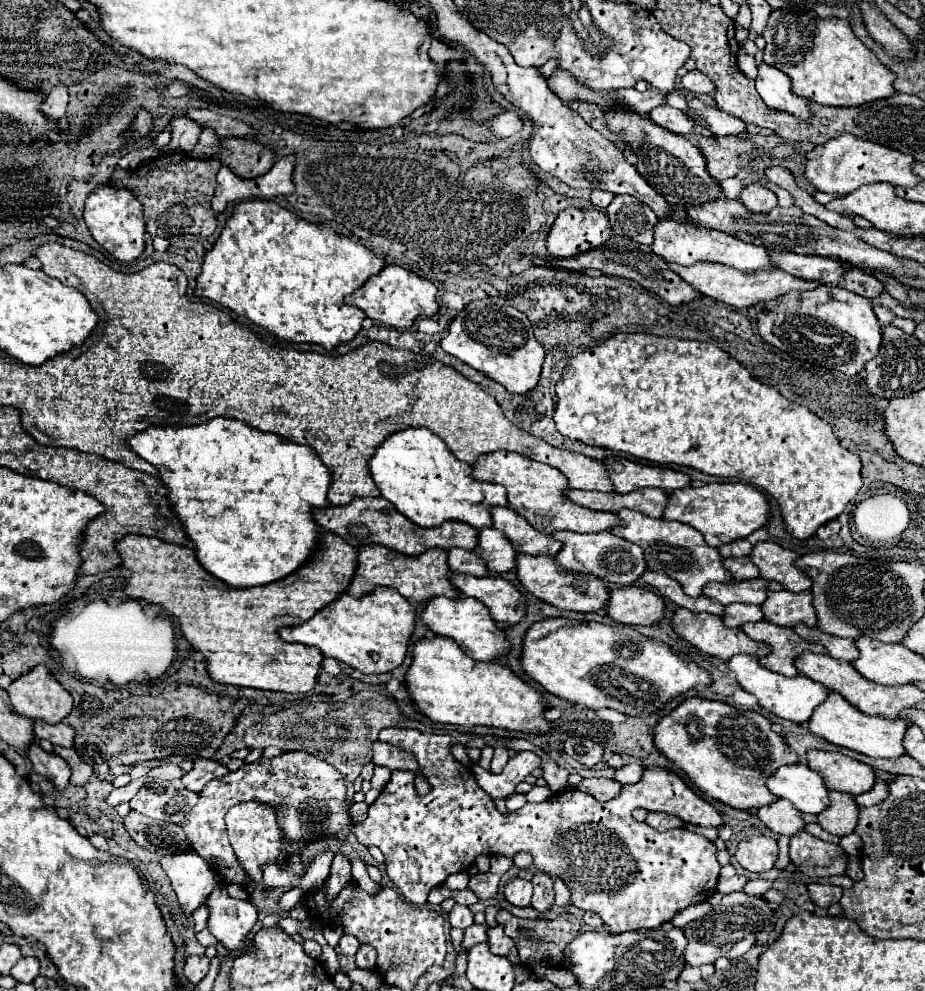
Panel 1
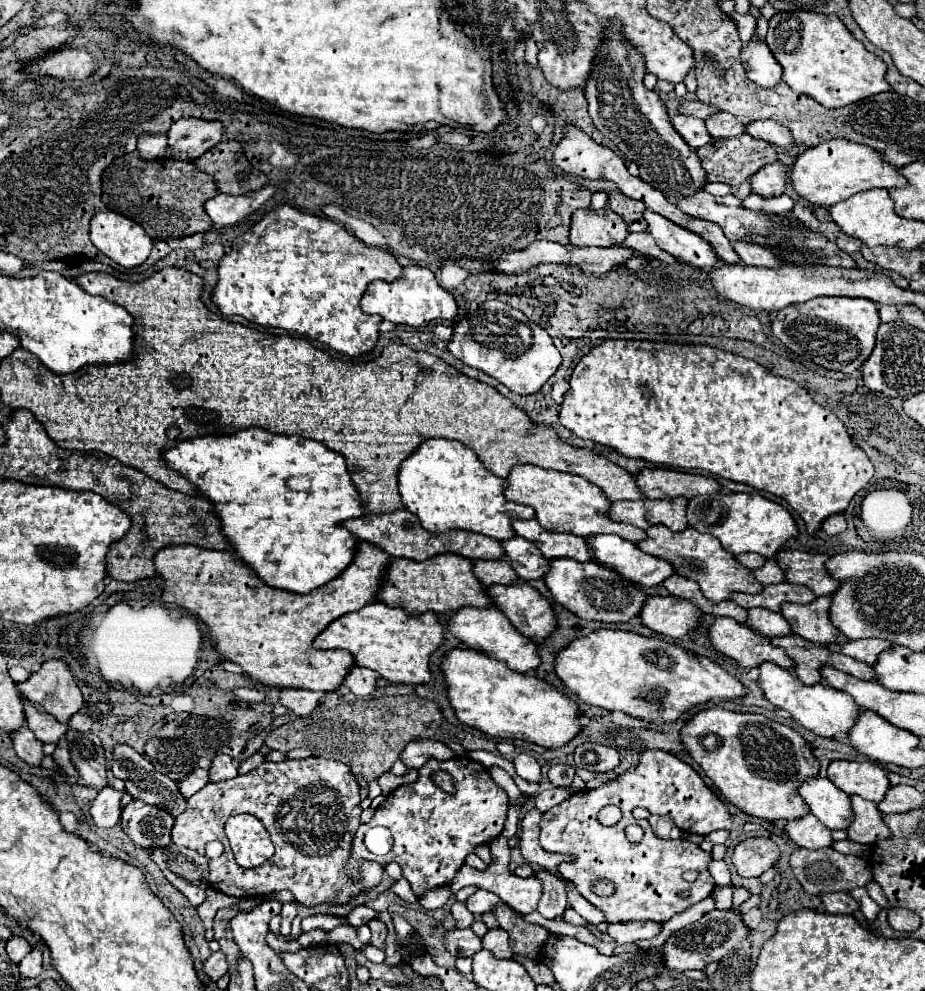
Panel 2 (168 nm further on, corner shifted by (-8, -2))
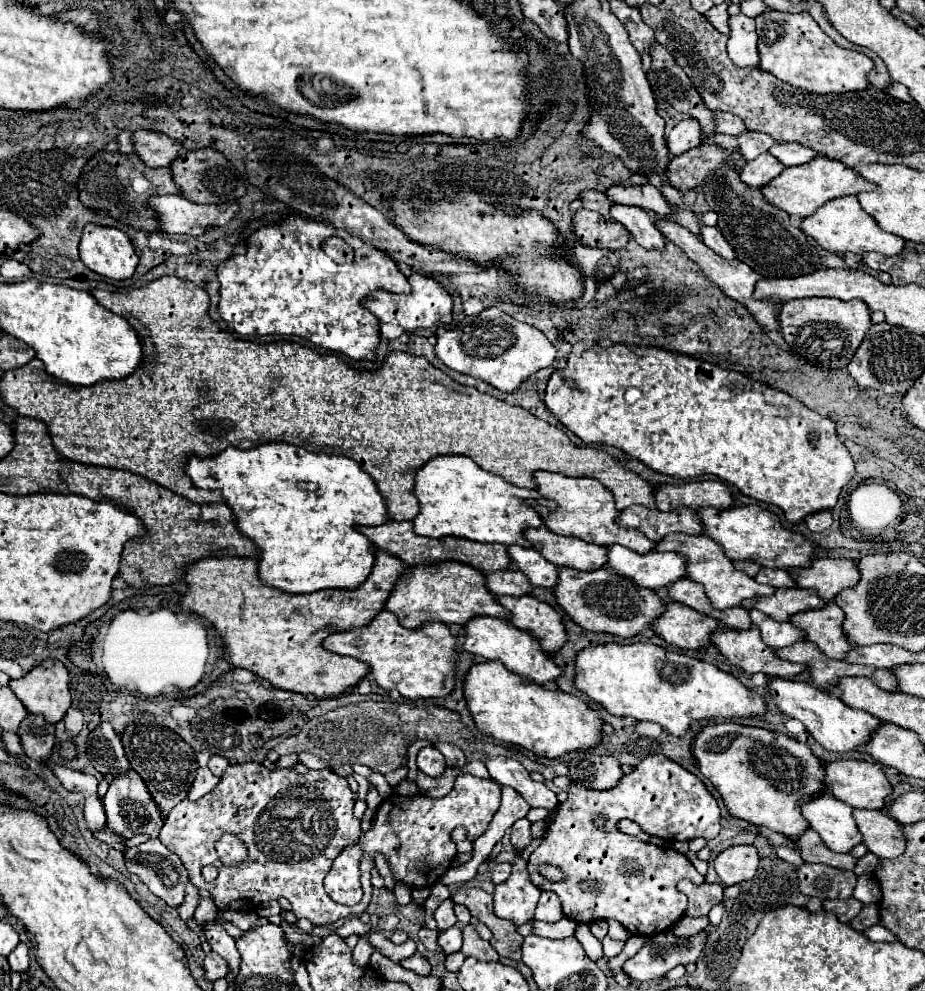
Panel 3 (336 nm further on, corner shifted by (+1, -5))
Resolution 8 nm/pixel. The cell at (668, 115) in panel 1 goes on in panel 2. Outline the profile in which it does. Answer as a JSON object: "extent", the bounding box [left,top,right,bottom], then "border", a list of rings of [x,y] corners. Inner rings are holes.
{"extent":[672,115,710,149],"border":[[[674,115],[672,125],[692,149],[698,149],[710,141],[710,133],[706,131],[706,125],[702,119],[696,119],[690,115]]]}

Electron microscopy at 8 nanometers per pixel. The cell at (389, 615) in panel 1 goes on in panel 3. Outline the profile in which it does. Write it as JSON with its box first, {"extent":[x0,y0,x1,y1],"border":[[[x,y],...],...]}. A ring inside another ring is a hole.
{"extent":[323,610,455,698],"border":[[[383,610],[367,626],[333,632],[325,638],[323,648],[335,654],[353,656],[369,666],[369,676],[385,690],[397,690],[403,698],[445,698],[453,690],[455,636],[441,622],[427,622],[419,630],[405,630],[397,618]]]}

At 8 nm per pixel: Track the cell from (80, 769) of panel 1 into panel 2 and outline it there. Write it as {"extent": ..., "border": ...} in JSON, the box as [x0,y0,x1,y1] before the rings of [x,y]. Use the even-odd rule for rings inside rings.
{"extent":[52,739,76,775],"border":[[[60,739],[58,743],[56,743],[56,751],[52,753],[52,759],[56,761],[56,765],[60,765],[68,775],[74,775],[76,773],[76,769],[72,767],[72,763],[70,763],[70,755],[68,755],[68,743],[64,741],[64,739]]]}

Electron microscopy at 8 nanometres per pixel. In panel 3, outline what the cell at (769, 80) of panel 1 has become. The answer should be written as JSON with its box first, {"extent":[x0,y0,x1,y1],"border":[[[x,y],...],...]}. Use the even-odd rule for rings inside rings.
{"extent":[727,14,759,68],"border":[[[737,14],[731,16],[729,26],[731,32],[727,42],[727,52],[733,64],[737,64],[739,68],[759,68],[755,22],[745,14]]]}

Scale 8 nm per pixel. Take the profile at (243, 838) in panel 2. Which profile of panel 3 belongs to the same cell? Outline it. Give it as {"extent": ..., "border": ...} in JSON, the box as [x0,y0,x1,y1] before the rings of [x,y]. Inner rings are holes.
{"extent":[215,832,249,866],"border":[[[229,832],[221,834],[221,838],[215,844],[215,850],[225,866],[241,864],[241,862],[245,862],[245,856],[249,854],[245,844],[241,844],[241,840],[237,840],[237,836],[233,836]]]}

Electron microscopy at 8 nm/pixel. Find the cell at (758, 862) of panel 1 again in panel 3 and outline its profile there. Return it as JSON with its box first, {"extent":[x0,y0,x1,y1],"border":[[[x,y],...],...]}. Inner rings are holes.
{"extent":[715,844,759,886],"border":[[[753,844],[731,846],[715,858],[715,870],[725,886],[733,886],[751,880],[759,868],[759,852]]]}

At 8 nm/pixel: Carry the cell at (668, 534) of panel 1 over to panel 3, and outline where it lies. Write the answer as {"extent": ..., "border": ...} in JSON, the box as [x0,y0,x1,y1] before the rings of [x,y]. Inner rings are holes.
{"extent":[655,534,775,610],"border":[[[667,534],[661,542],[657,542],[655,546],[657,552],[665,550],[665,552],[677,552],[681,556],[685,556],[687,560],[687,574],[691,580],[699,582],[705,586],[705,594],[711,600],[713,608],[725,610],[725,608],[733,608],[733,606],[741,606],[743,600],[749,598],[761,598],[761,596],[769,596],[775,592],[773,586],[765,586],[765,584],[757,584],[753,578],[749,578],[745,572],[739,572],[733,568],[733,562],[729,558],[725,558],[723,550],[719,544],[715,544],[709,536],[689,536],[689,534]]]}

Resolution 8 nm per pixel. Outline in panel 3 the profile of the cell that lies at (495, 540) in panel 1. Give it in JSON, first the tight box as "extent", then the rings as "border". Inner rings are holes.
{"extent":[507,546,557,588],"border":[[[509,546],[507,554],[511,562],[529,578],[533,586],[553,588],[557,582],[557,566],[547,562],[535,548]]]}

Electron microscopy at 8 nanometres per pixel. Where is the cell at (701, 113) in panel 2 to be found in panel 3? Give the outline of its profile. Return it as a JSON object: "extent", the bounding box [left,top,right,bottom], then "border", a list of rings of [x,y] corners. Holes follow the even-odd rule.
{"extent":[715,112,745,136],"border":[[[715,112],[717,116],[717,132],[723,132],[723,134],[729,134],[729,136],[735,136],[735,134],[741,134],[745,132],[745,124],[741,122],[741,118],[729,114],[729,112]]]}

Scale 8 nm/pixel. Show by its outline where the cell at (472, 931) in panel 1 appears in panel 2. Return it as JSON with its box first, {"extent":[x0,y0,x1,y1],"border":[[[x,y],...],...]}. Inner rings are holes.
{"extent":[444,929,482,957],"border":[[[452,929],[444,933],[444,947],[456,957],[470,957],[482,949],[482,939],[472,929]]]}

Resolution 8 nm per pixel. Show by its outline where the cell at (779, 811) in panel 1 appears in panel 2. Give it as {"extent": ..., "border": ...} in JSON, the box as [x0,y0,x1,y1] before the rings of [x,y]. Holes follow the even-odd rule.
{"extent":[786,813,834,849],"border":[[[812,813],[786,823],[786,833],[798,847],[804,849],[826,849],[834,845],[830,829],[826,829]]]}

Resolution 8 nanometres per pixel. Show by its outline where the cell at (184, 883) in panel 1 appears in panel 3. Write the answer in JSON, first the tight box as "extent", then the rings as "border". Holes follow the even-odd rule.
{"extent":[125,838,189,906],"border":[[[159,838],[155,840],[147,840],[135,848],[129,848],[125,852],[125,866],[129,872],[137,874],[141,878],[143,884],[147,884],[147,888],[159,896],[163,902],[167,902],[169,906],[179,906],[183,904],[185,900],[185,886],[189,882],[189,876],[187,876],[187,868],[181,864],[181,858],[173,852],[169,852]]]}

